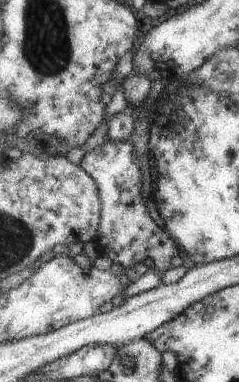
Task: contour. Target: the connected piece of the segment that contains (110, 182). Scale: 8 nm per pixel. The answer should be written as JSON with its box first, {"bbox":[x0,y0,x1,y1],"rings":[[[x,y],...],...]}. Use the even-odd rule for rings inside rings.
{"bbox":[80,139,179,274],"rings":[[[128,139],[118,142],[106,140],[88,150],[82,157],[80,166],[97,181],[102,199],[101,225],[95,241],[98,253],[105,254],[112,262],[124,268],[132,268],[138,262],[150,258],[160,274],[166,272],[179,248],[174,238],[167,231],[164,232],[148,213],[148,206],[142,198],[142,172],[134,144]],[[122,190],[130,192],[133,199],[124,200]]]}

